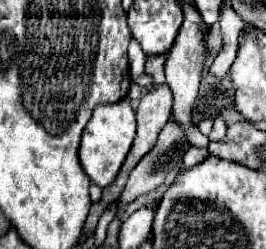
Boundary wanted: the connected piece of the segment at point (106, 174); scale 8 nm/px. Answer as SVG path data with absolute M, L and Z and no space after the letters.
M124 97L120 103L96 107L92 119L88 121L88 127L84 129L80 151L78 151L82 169L86 171L86 175L90 177L90 181L94 185L104 189L106 185L110 185L116 179L116 175L118 175L118 171L132 147L134 135L136 135L136 115L130 107L128 97Z

